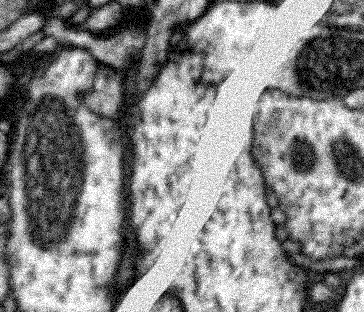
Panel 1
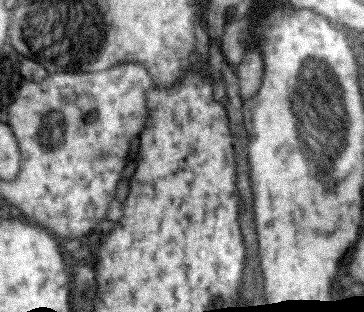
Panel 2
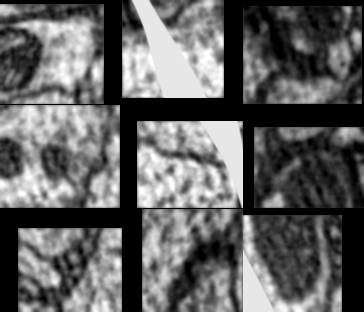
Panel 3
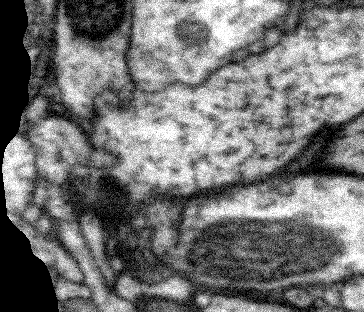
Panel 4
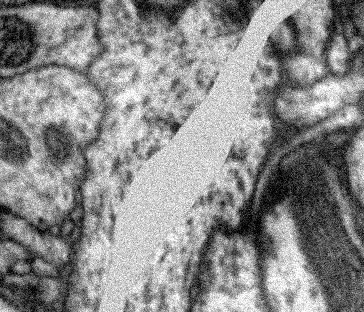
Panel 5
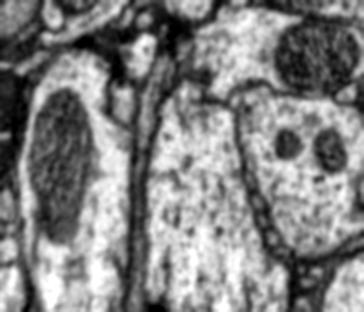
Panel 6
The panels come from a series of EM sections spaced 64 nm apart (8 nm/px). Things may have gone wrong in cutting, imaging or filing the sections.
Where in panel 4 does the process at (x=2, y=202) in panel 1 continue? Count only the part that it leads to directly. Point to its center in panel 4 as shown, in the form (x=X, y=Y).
(x=300, y=299)

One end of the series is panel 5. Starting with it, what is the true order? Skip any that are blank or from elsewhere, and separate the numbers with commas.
5, 3, 4, 1, 6, 2

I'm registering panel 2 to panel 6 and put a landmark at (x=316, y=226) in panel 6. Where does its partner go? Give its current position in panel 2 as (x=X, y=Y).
(x=66, y=202)

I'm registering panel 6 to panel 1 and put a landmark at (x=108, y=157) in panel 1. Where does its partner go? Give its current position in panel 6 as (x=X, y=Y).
(x=115, y=161)

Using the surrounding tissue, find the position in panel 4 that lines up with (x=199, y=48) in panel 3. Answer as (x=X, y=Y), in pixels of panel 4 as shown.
(x=114, y=166)

